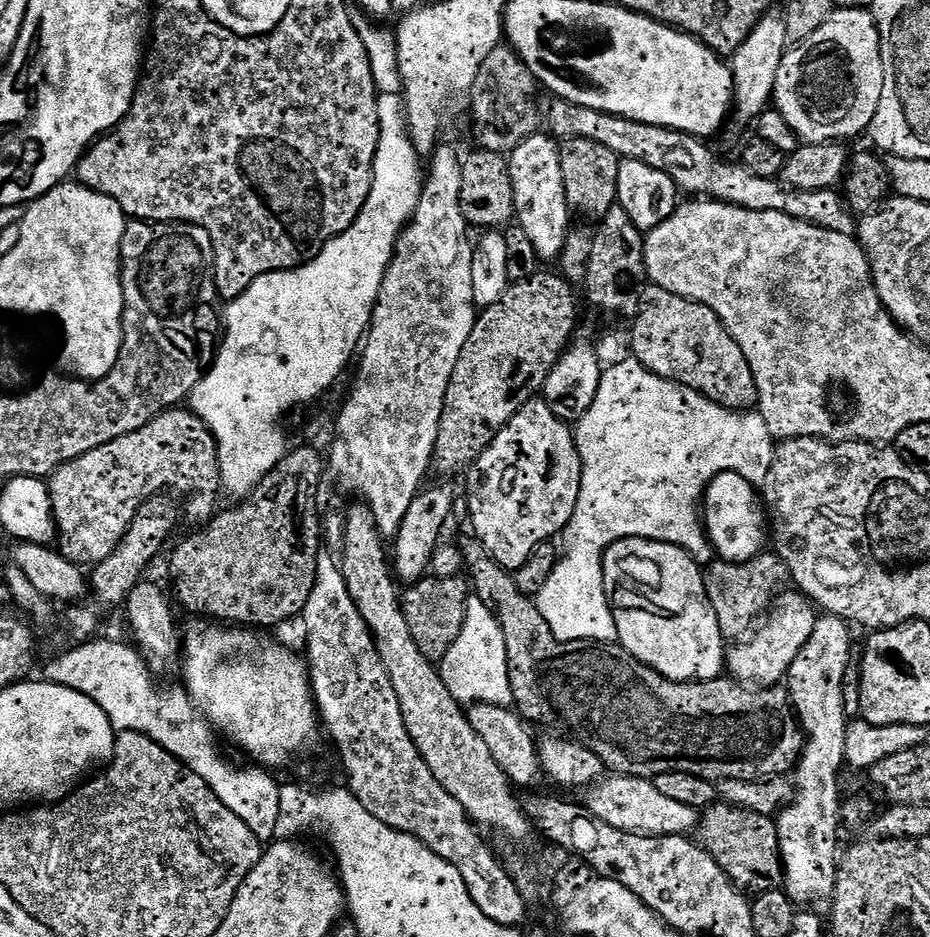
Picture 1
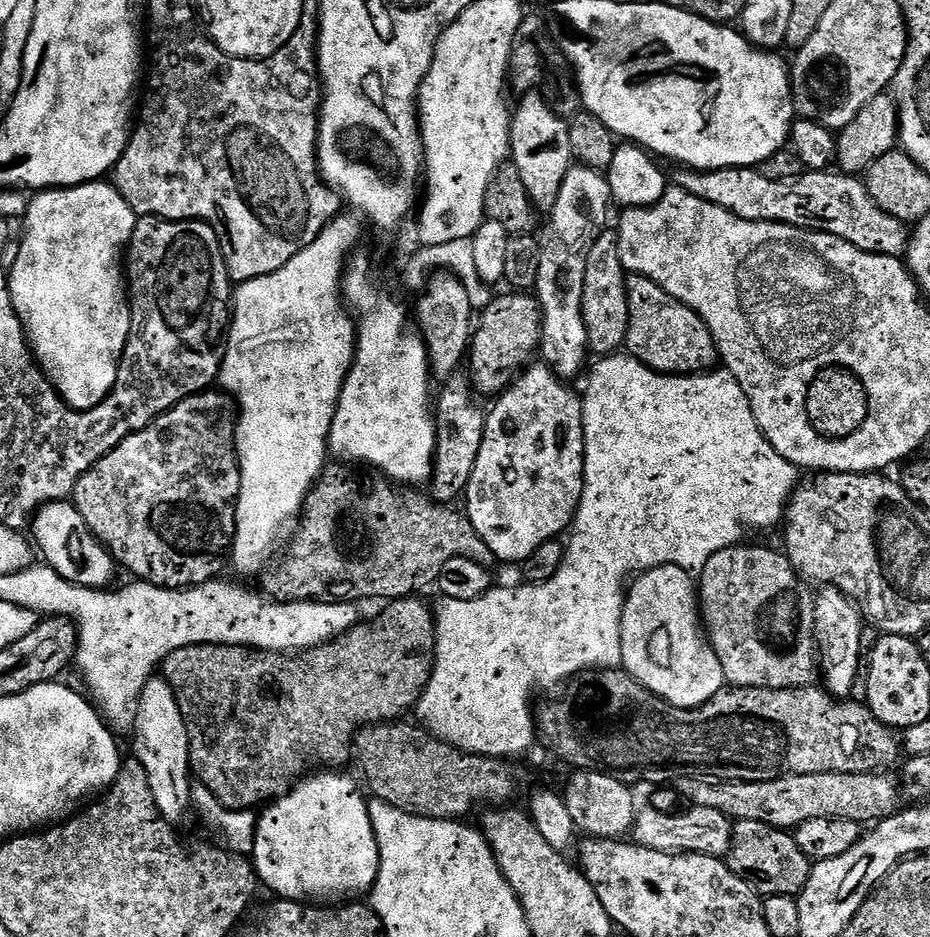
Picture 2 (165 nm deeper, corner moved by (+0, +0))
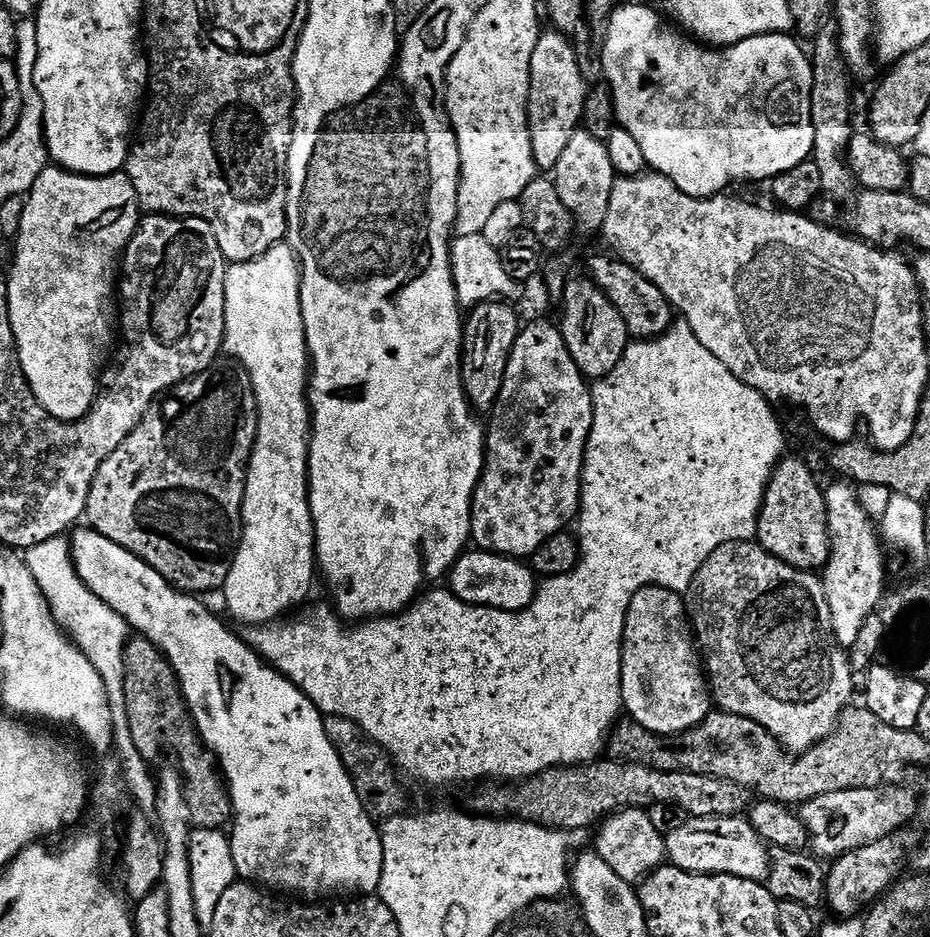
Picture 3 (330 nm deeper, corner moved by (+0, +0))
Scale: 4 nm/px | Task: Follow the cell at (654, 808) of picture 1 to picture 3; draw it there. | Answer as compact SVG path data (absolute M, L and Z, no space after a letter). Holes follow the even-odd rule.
M711 816L689 818L678 830L664 836L664 850L671 867L703 876L737 876L761 882L768 879L769 845L756 832L748 818Z

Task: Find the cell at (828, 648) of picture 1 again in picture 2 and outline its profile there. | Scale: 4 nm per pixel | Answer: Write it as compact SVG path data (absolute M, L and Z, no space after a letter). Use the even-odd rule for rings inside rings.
M821 587L815 593L816 598L816 646L818 664L822 669L822 680L827 691L837 698L848 698L853 695L852 687L856 684L856 675L861 675L860 639L864 636L865 625L862 613L848 597L836 588Z

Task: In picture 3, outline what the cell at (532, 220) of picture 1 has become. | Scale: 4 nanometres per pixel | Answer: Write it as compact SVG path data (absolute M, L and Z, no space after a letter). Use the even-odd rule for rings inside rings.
M555 30L543 31L531 55L530 94L527 100L528 129L531 152L537 169L550 172L566 150L575 131L581 125L588 82L582 76L578 56L569 37Z

